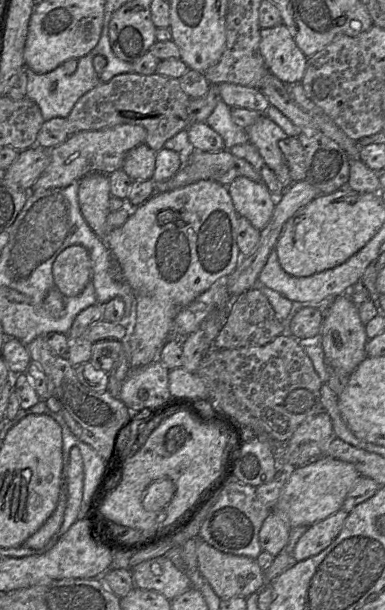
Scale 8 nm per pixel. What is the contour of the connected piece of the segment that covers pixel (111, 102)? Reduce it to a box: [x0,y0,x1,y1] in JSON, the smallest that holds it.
[66,73,191,152]

